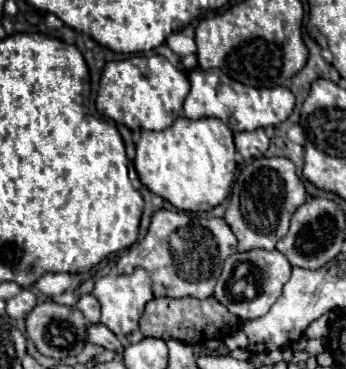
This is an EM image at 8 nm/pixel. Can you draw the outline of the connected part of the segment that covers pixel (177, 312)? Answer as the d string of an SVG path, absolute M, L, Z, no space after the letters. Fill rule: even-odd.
M160 297L146 303L146 311L140 317L138 329L126 339L128 343L138 343L140 339L146 339L146 337L158 337L164 341L176 339L188 345L200 345L210 339L226 339L234 331L232 323L234 323L234 315L216 297L208 297L208 299Z

